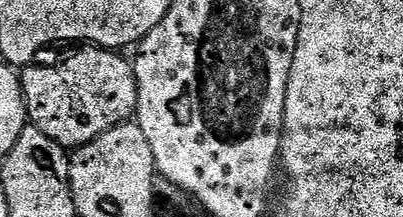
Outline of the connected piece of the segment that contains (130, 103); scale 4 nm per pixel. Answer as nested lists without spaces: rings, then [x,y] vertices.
[[[98,46],[80,48],[83,49],[60,64],[36,63],[24,67],[21,72],[28,121],[41,130],[41,134],[49,134],[53,142],[68,150],[82,148],[113,126],[128,123],[137,106],[137,82],[132,61],[115,50]]]

